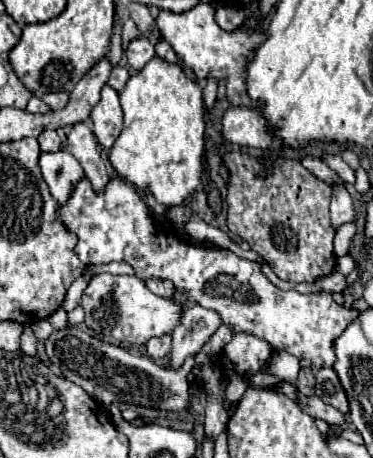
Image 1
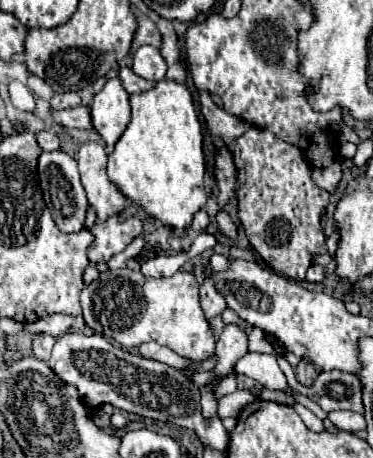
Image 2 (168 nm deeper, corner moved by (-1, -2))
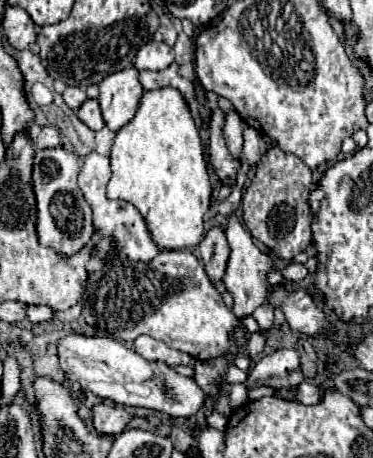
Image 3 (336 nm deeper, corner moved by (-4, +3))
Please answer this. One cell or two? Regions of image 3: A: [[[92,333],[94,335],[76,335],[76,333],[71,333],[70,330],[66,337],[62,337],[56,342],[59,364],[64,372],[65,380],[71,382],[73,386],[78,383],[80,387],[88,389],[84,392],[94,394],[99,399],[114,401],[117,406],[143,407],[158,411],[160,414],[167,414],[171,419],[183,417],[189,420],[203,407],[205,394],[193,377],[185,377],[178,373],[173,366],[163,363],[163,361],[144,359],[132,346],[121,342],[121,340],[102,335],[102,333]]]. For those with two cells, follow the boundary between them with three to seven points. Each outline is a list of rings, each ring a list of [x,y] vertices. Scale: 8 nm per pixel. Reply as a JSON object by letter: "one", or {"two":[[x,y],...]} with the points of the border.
{"A":"one"}

